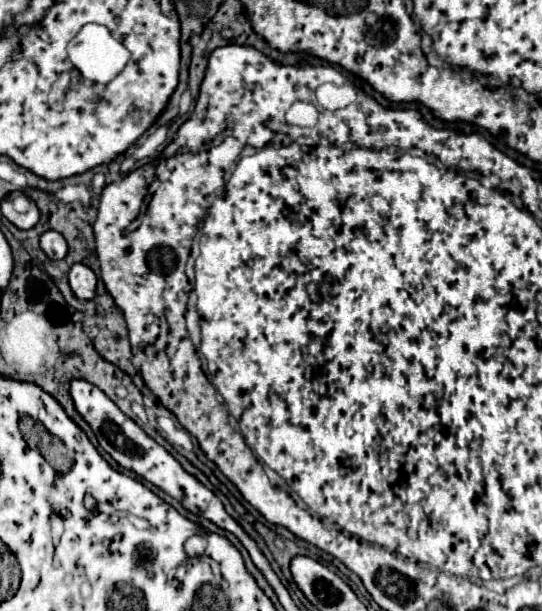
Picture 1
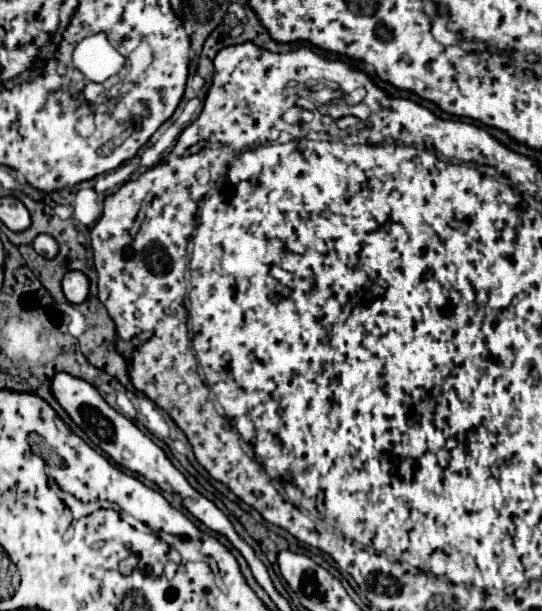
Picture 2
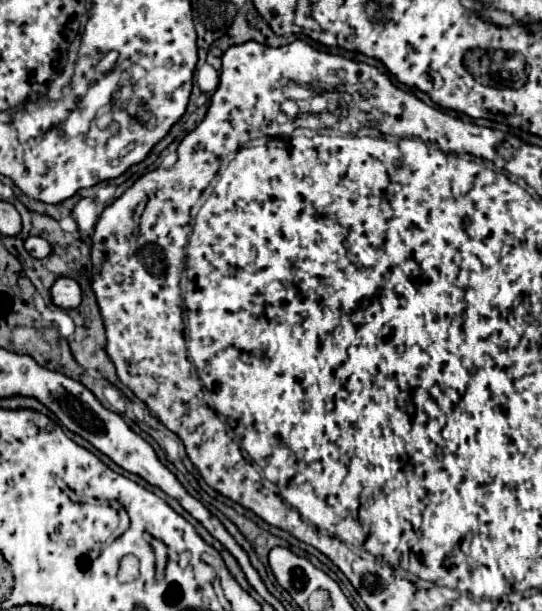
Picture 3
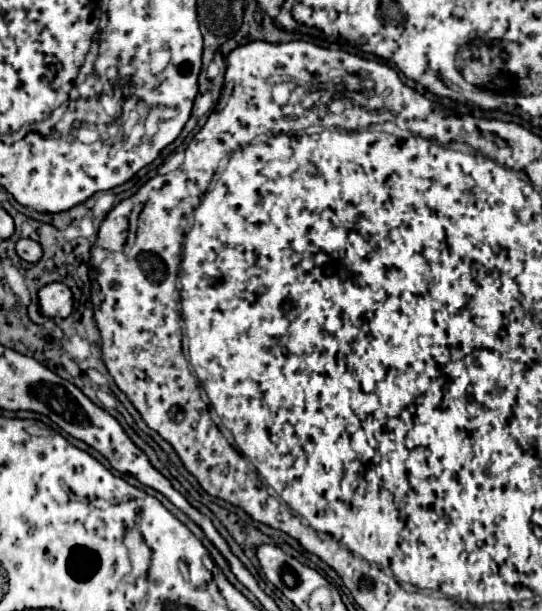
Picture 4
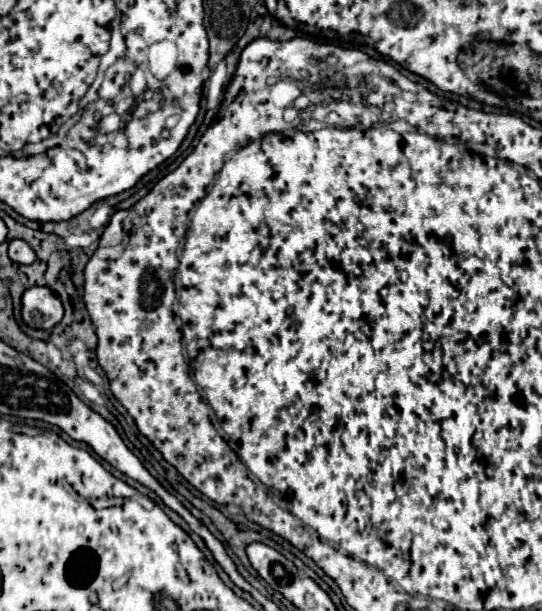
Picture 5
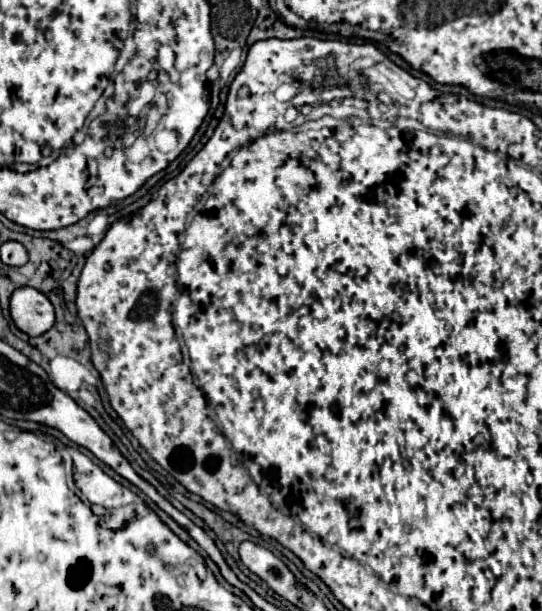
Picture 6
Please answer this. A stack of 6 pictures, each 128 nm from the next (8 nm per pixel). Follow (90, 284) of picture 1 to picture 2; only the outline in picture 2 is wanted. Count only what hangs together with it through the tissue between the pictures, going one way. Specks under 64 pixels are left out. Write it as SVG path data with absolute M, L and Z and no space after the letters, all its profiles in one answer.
M78 270L66 272L62 278L62 292L64 292L66 300L72 304L84 302L88 296L88 278Z

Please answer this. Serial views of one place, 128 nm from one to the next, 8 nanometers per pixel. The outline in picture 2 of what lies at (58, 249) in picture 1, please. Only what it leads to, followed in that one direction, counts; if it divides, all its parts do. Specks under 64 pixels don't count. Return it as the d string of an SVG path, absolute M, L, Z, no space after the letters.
M40 234L36 236L36 240L32 242L32 248L36 250L36 254L44 256L44 258L54 258L58 254L58 244L52 236L48 234Z

